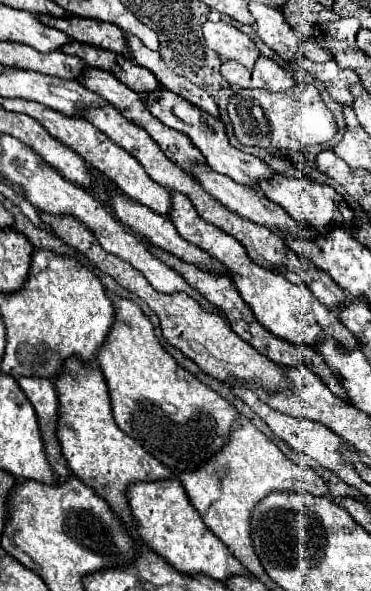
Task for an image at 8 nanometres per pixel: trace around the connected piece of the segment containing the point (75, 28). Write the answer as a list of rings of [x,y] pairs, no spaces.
[[[40,16],[40,20],[56,30],[62,30],[64,34],[68,34],[72,40],[90,44],[90,46],[98,46],[102,50],[110,50],[116,54],[122,54],[124,58],[130,58],[130,50],[126,44],[126,34],[108,22],[100,22],[100,20],[88,20],[88,18],[78,18],[78,16],[70,16],[70,18],[54,18],[54,16]]]

